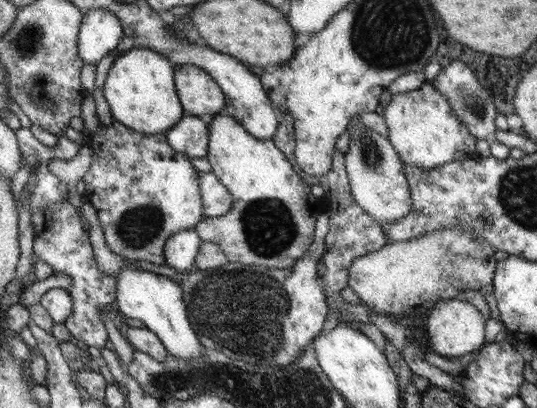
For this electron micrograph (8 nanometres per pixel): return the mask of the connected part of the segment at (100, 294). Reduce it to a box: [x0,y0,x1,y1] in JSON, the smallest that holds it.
[16,127,117,348]

